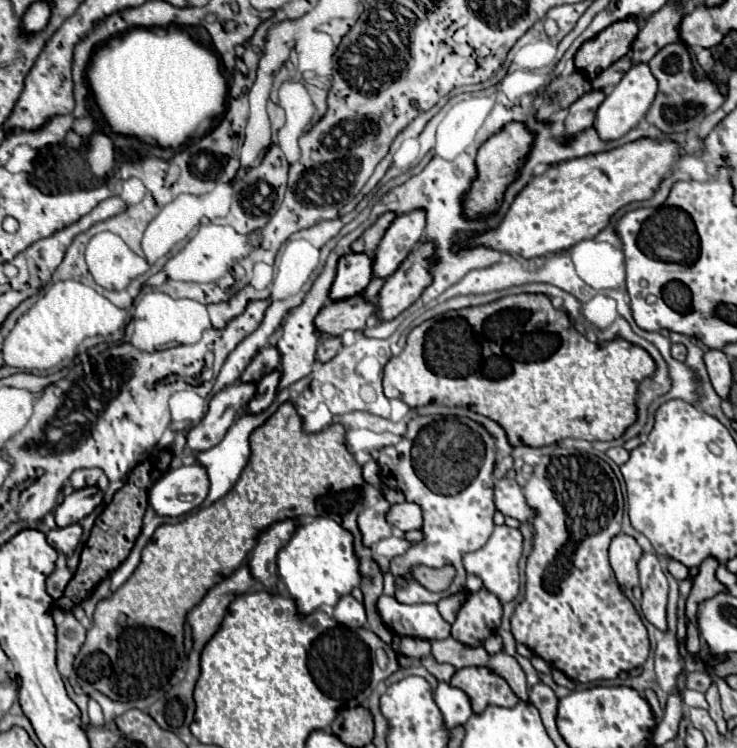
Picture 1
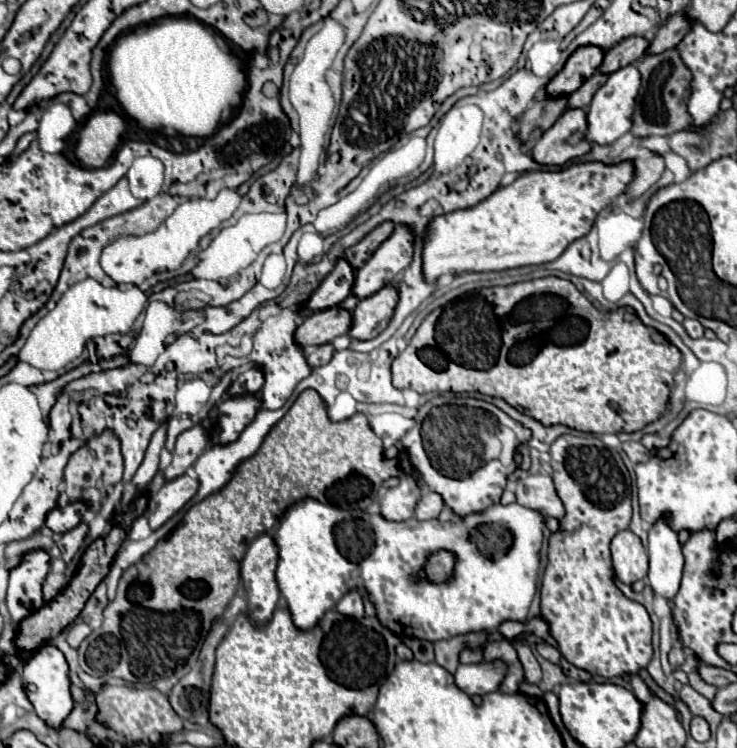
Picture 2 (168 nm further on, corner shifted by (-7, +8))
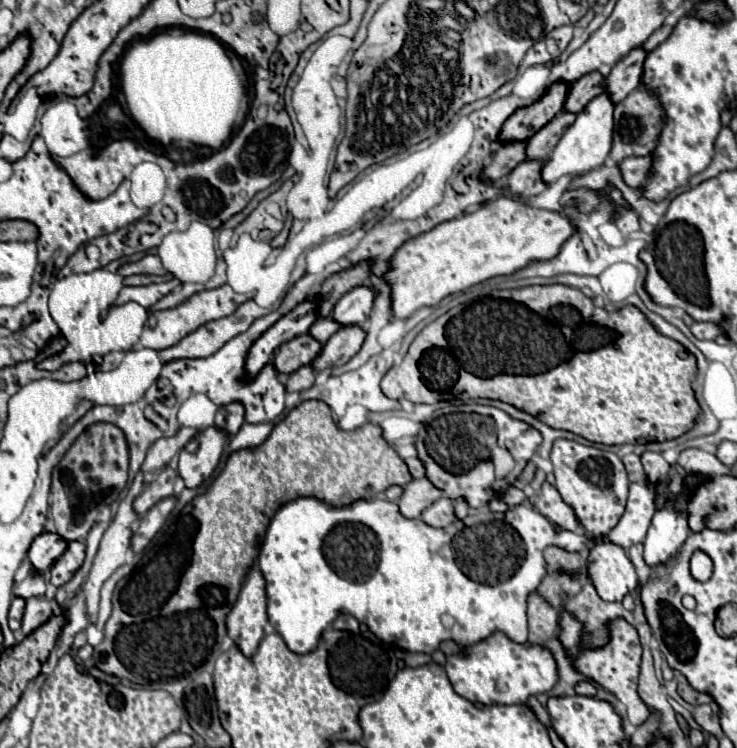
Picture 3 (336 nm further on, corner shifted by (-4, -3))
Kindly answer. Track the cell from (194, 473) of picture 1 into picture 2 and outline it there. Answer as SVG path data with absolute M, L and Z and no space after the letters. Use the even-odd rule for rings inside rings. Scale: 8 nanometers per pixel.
M181 475L173 481L167 481L147 503L145 517L149 519L149 527L159 529L169 517L173 517L193 495L197 493L197 479L189 475Z

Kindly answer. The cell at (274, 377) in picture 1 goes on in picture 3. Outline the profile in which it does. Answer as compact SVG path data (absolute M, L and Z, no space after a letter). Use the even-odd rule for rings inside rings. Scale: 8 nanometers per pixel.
M210 426L206 432L196 434L186 444L186 448L180 452L178 474L184 478L188 488L196 488L210 480L228 442L230 436L226 436L226 432L218 432L218 428Z

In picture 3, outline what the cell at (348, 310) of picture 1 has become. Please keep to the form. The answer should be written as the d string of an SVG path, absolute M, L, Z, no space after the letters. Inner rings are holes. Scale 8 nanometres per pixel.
M302 334L278 348L274 356L274 366L278 368L278 372L288 374L298 370L300 366L310 364L320 352L322 352L322 344L314 336Z

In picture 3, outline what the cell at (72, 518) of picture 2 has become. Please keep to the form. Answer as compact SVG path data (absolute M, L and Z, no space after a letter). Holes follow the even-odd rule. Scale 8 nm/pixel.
M42 532L30 546L28 556L32 566L38 572L44 572L58 556L62 556L62 552L66 550L68 542L62 540L56 532Z

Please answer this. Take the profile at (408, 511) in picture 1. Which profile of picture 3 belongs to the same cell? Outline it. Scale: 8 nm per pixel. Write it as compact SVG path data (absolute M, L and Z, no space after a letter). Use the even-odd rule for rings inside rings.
M442 496L440 500L436 500L430 508L426 508L426 512L422 512L422 522L434 526L434 528L444 528L448 524L454 522L454 510L452 510L452 500L448 496Z

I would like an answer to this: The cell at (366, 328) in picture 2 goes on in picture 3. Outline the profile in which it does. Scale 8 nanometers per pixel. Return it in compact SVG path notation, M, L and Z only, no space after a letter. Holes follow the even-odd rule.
M352 324L350 328L340 328L322 348L320 356L312 362L314 370L320 372L324 368L334 368L346 364L352 356L356 356L366 340L366 330Z

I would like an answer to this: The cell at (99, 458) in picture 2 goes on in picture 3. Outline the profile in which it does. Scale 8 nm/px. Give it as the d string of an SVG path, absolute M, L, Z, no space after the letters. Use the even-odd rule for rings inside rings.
M92 424L88 426L64 454L60 464L52 472L52 494L50 510L56 522L56 532L72 542L86 540L92 524L98 518L102 504L110 504L118 498L120 490L128 480L128 446L124 434L114 424Z

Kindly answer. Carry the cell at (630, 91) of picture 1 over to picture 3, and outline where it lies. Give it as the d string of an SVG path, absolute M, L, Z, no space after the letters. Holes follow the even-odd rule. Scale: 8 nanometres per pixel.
M602 92L600 96L590 100L590 104L586 104L586 108L582 112L578 112L576 122L564 132L564 136L556 144L552 156L548 158L548 162L542 168L544 182L552 184L562 174L568 174L568 172L582 174L582 172L588 172L588 170L604 164L604 160L610 156L610 140L614 138L614 108L616 108L616 104L610 100L610 94Z

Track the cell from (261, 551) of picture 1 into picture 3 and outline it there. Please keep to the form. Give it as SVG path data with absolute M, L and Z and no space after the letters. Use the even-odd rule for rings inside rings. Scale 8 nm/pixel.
M252 566L246 574L242 592L228 614L228 636L238 644L244 656L252 656L258 650L266 624L266 592L262 592L258 566Z

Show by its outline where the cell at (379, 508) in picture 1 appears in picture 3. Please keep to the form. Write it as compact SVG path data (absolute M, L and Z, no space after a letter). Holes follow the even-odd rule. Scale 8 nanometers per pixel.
M420 478L420 480L412 480L410 484L404 486L404 492L396 500L396 504L398 504L402 516L418 518L424 508L428 508L432 502L436 502L442 496L444 496L444 492L434 488L430 484L430 480L426 484L426 478ZM426 492L428 492L428 496L426 496Z

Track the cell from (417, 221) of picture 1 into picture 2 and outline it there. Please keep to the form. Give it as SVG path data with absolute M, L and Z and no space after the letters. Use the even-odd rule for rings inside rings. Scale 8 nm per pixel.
M395 227L393 237L373 253L369 261L355 273L355 283L351 287L351 295L357 299L365 299L375 295L387 283L391 283L411 261L413 257L413 237L409 231L399 231Z

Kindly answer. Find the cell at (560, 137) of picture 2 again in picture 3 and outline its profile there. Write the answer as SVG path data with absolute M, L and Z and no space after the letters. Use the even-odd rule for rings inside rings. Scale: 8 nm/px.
M524 160L522 164L518 164L518 168L510 172L510 180L508 180L508 188L512 190L512 194L520 198L542 194L548 188L548 184L542 184L542 164L546 162L544 160Z

